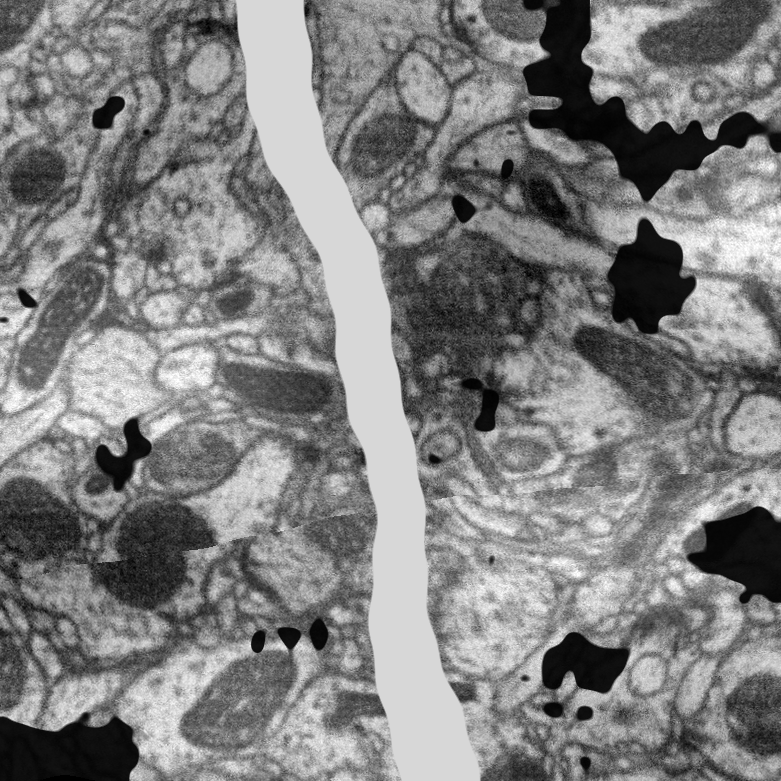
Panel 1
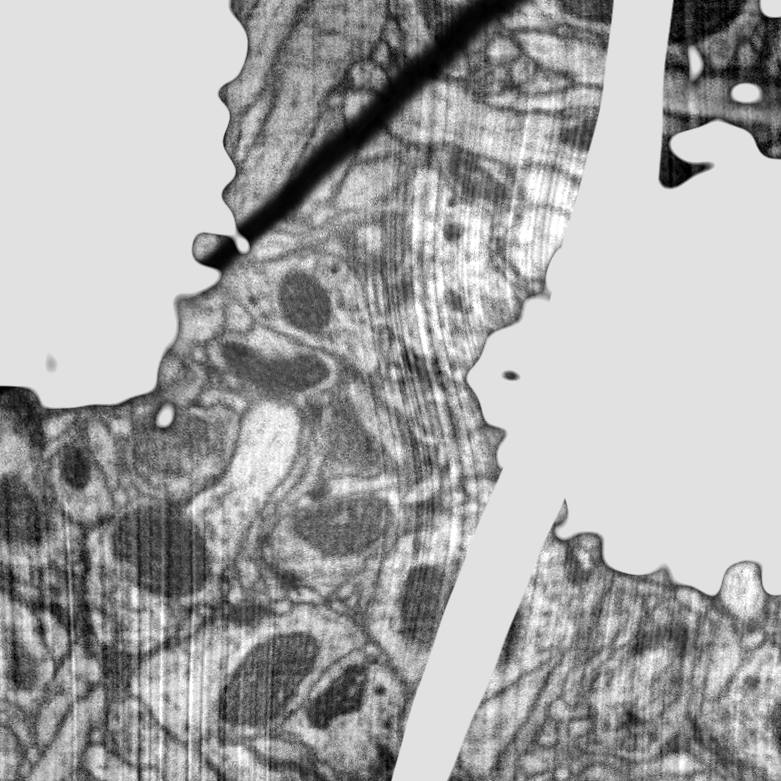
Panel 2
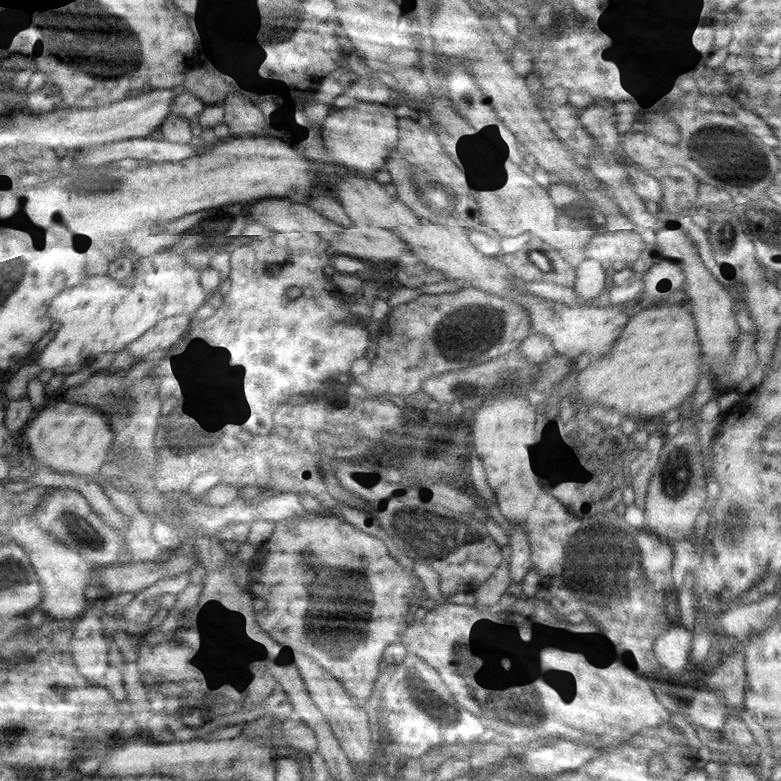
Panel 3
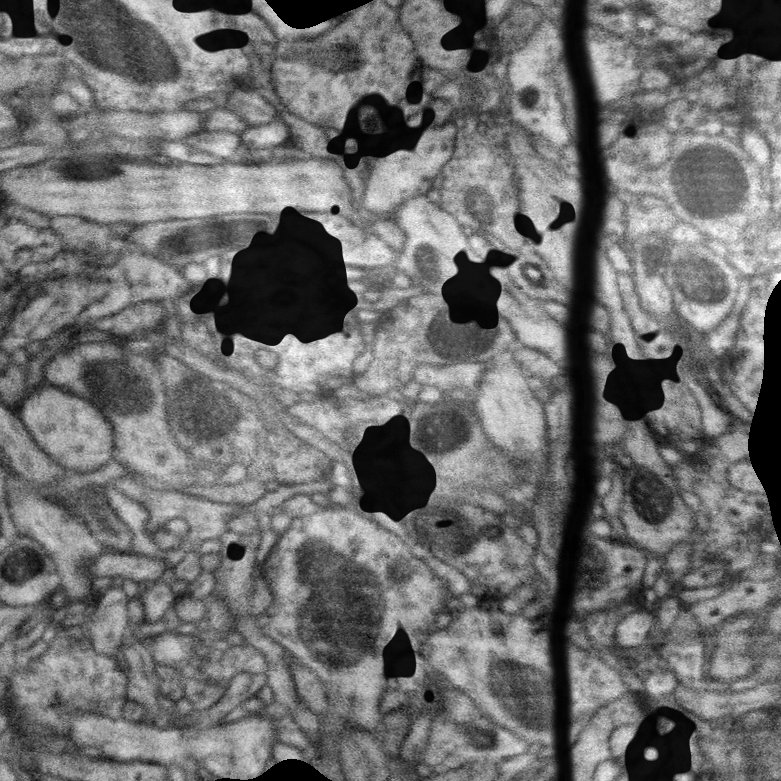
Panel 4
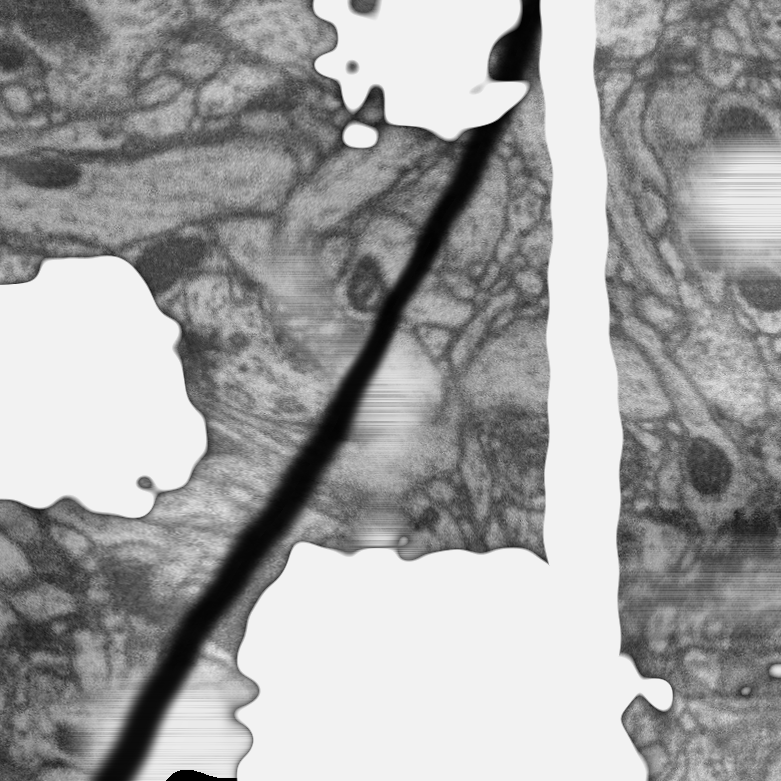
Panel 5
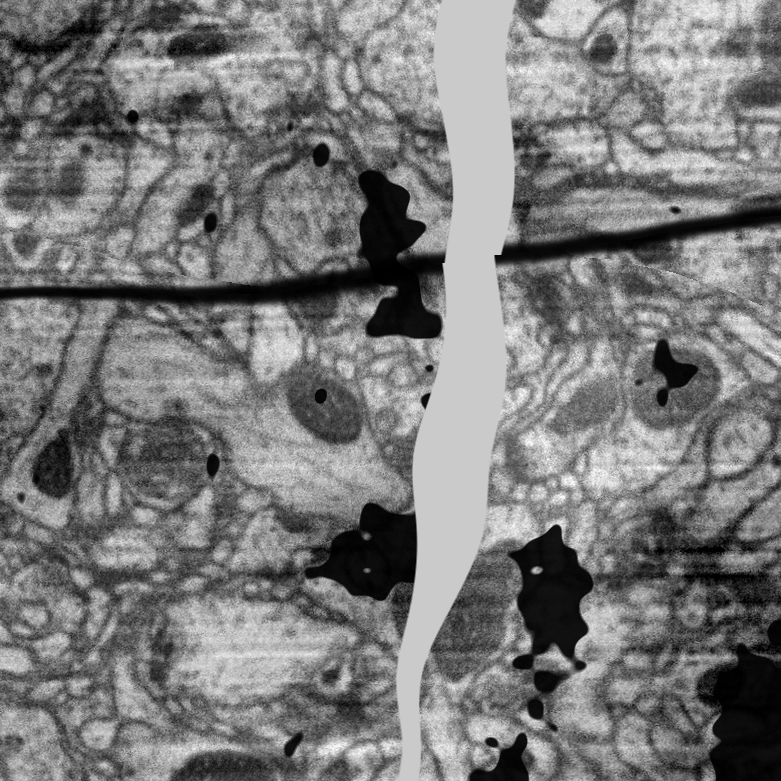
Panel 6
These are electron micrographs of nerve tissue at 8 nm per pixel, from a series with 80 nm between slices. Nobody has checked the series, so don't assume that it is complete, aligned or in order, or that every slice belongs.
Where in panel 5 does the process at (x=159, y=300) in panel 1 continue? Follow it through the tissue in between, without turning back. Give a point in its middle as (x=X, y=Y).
(x=657, y=315)

